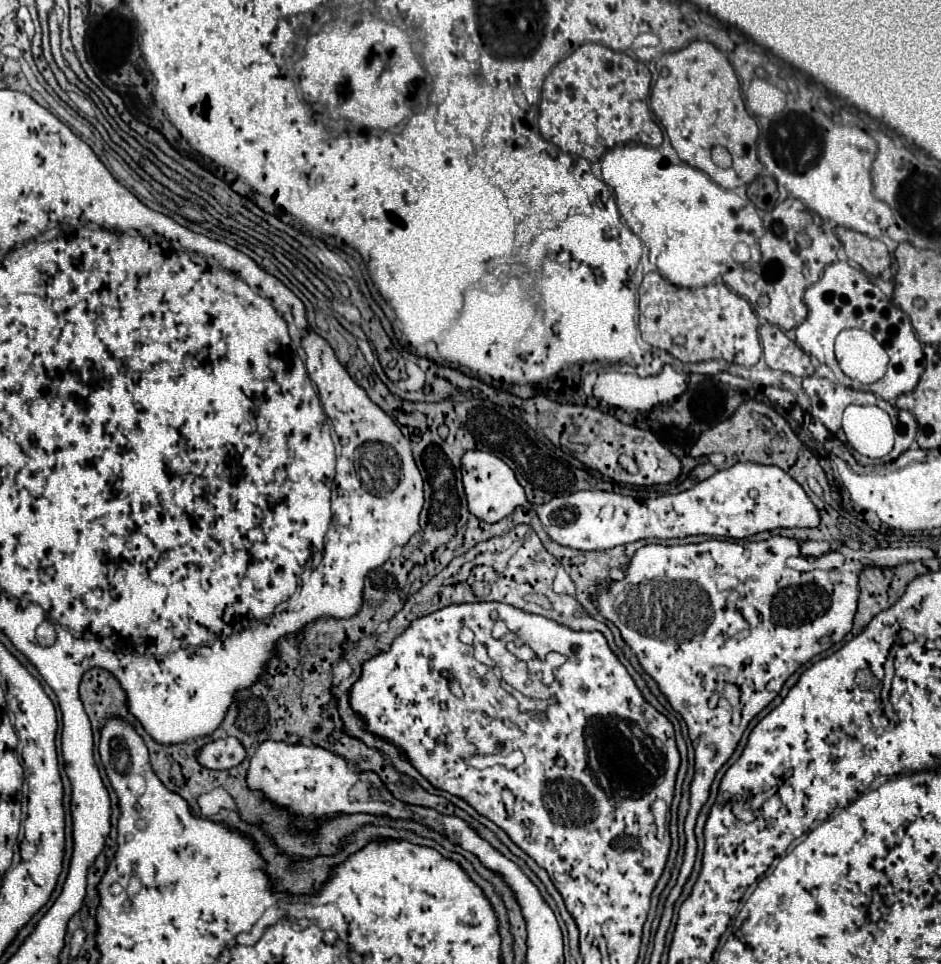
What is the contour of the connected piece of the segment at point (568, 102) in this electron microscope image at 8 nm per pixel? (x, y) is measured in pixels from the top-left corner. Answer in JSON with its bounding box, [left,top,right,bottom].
[539,44,663,162]

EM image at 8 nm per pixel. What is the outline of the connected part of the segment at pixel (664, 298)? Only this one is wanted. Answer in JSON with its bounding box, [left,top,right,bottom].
[639,272,761,366]

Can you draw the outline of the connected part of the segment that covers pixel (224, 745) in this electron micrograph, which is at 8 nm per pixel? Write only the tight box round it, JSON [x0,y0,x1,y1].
[197,738,243,770]

